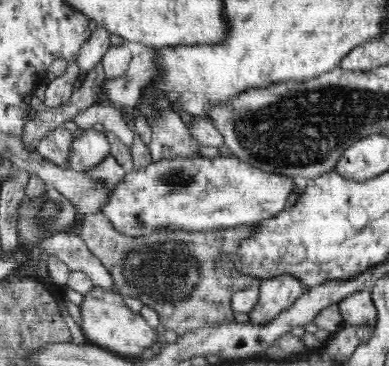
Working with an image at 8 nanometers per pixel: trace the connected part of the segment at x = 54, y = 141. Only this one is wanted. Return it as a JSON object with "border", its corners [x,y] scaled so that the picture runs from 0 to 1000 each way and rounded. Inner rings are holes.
{"border":[[[144,344],[123,369],[105,374],[105,383],[90,385],[95,415],[108,432],[134,440],[159,462],[175,462],[175,429],[185,363],[165,344]]]}

